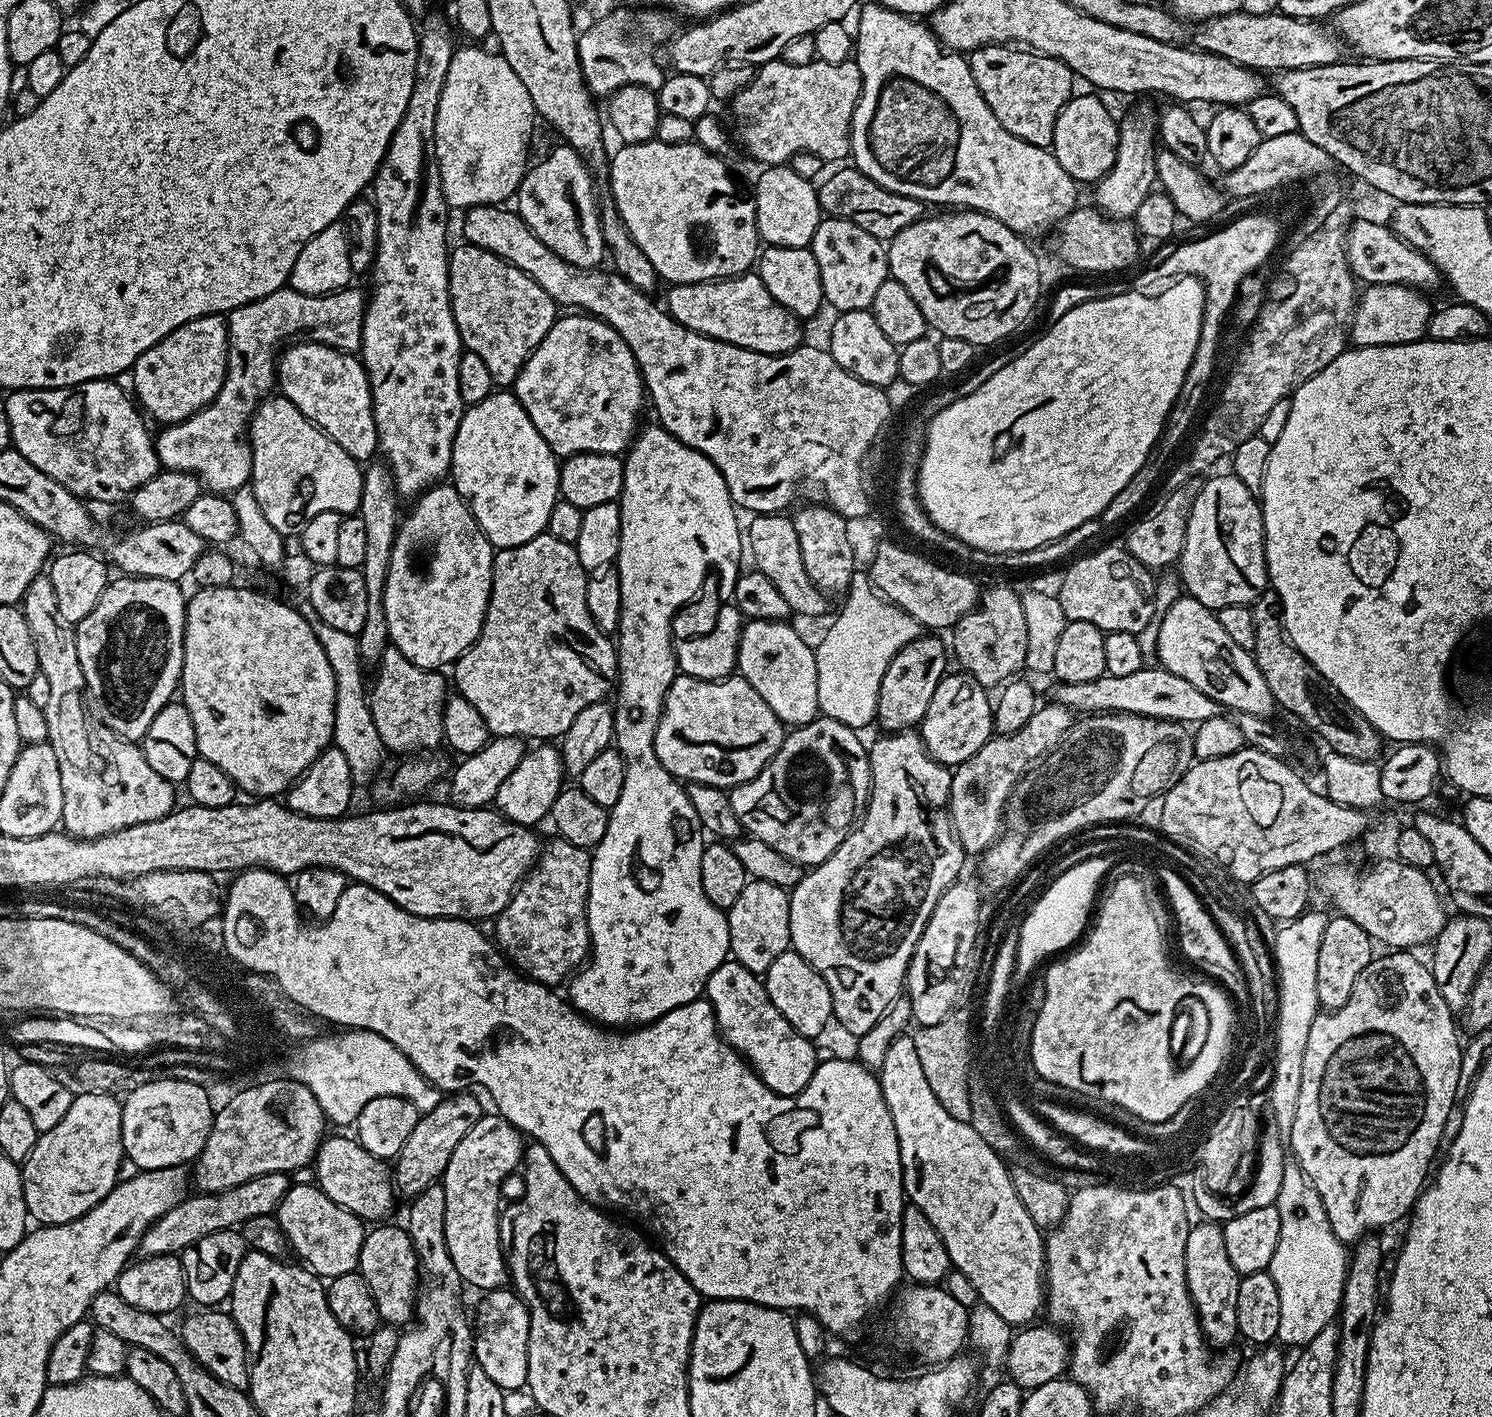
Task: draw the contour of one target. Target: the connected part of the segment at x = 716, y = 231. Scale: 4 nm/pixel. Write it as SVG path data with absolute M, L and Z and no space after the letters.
M653 138L644 141L641 144L624 144L616 153L611 153L610 167L607 169L608 180L612 183L611 203L616 205L618 214L622 218L622 222L626 226L626 230L634 238L634 242L638 242L638 246L642 250L642 254L646 254L646 258L650 258L650 262L654 266L657 277L661 281L668 280L669 285L673 284L703 284L710 280L727 280L729 276L741 276L742 273L749 271L757 263L758 260L758 237L756 235L756 202L751 191L748 192L744 188L736 185L734 177L728 173L728 168L723 164L719 155L713 155L703 148L697 142L690 144L667 144L661 138Z

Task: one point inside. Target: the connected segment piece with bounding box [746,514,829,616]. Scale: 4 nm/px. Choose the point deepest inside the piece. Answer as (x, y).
(774, 542)

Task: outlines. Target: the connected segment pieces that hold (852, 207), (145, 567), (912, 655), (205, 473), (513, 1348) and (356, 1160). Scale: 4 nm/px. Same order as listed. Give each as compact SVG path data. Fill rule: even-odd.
M854 166L837 168L840 168L837 172L830 173L828 177L825 175L819 181L816 189L820 211L825 217L833 216L842 218L846 222L854 222L854 226L862 226L862 230L866 230L866 234L874 234L874 238L887 242L896 236L898 230L904 230L906 226L910 226L925 215L924 201L902 194L894 194L890 190L878 186L870 178L866 178L866 174L862 174Z
M183 519L158 520L140 527L144 528L124 532L117 540L105 542L103 555L113 569L121 568L119 571L129 576L166 578L180 582L183 581L183 576L187 577L191 573L194 562L198 562L198 558L206 550L204 540L194 534L194 530L190 530Z
M922 634L914 642L902 646L890 666L886 666L886 674L882 674L875 719L877 725L884 727L885 733L907 732L915 729L924 719L926 709L930 707L930 698L934 698L934 690L938 690L938 682L949 671L949 649L945 641L943 644L936 636L939 635Z
M285 286L274 290L274 294L266 294L266 298L258 298L227 313L228 365L222 390L218 390L216 397L190 418L161 427L161 432L155 433L154 443L161 465L167 470L182 470L194 474L209 492L231 494L245 487L252 478L252 446L245 433L249 431L250 421L261 400L277 387L278 357L282 349L293 342L307 342L330 346L339 352L359 353L365 303L365 293L360 293L355 286L340 288L337 292L327 292L321 296Z
M511 1287L494 1288L483 1293L476 1304L472 1355L475 1367L481 1368L506 1394L525 1387L528 1382L528 1347L530 1314L524 1300Z
M329 1135L316 1151L314 1169L315 1183L338 1206L350 1210L365 1222L380 1222L392 1212L392 1203L398 1200L394 1187L394 1176L389 1165L370 1154L360 1145L360 1141L348 1136ZM384 1216L384 1217L383 1217ZM372 1220L372 1221L371 1221Z

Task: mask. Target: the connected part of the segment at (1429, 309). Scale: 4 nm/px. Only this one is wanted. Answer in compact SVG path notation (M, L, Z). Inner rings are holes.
M1370 284L1359 293L1356 307L1352 309L1350 340L1357 348L1366 346L1390 346L1391 344L1412 344L1425 339L1428 323L1434 311L1434 304L1427 300L1425 293L1409 284Z

